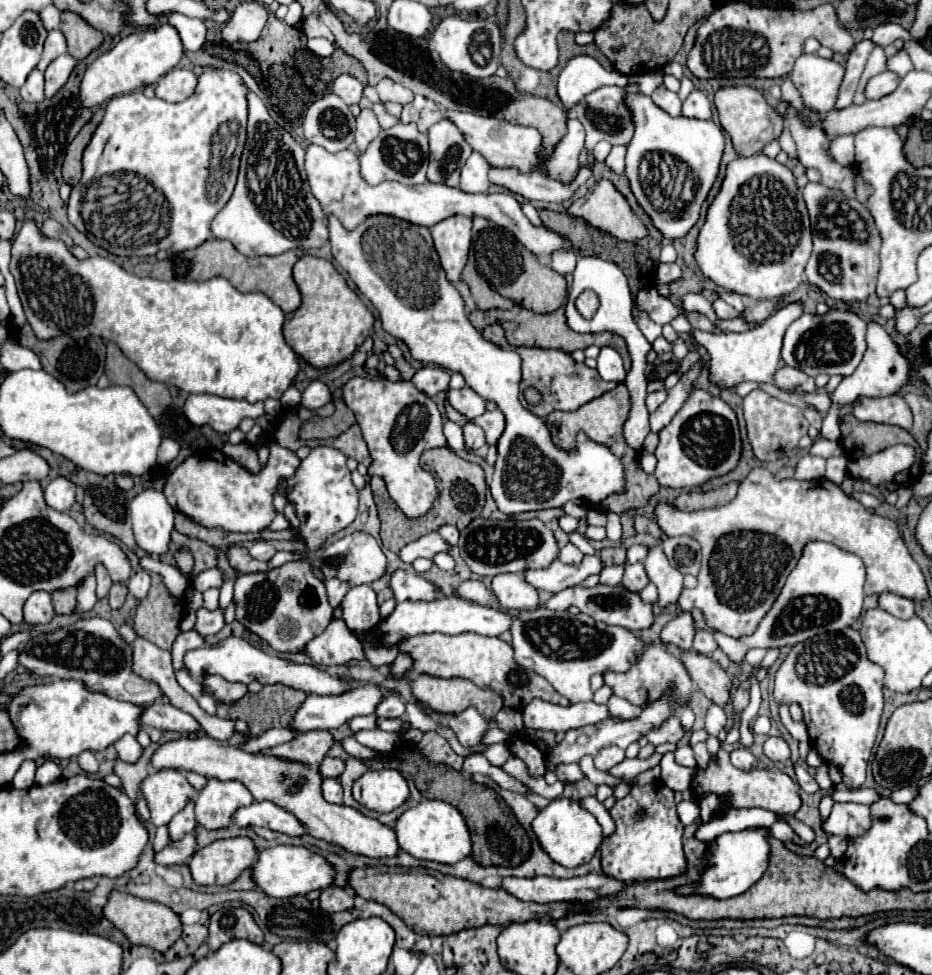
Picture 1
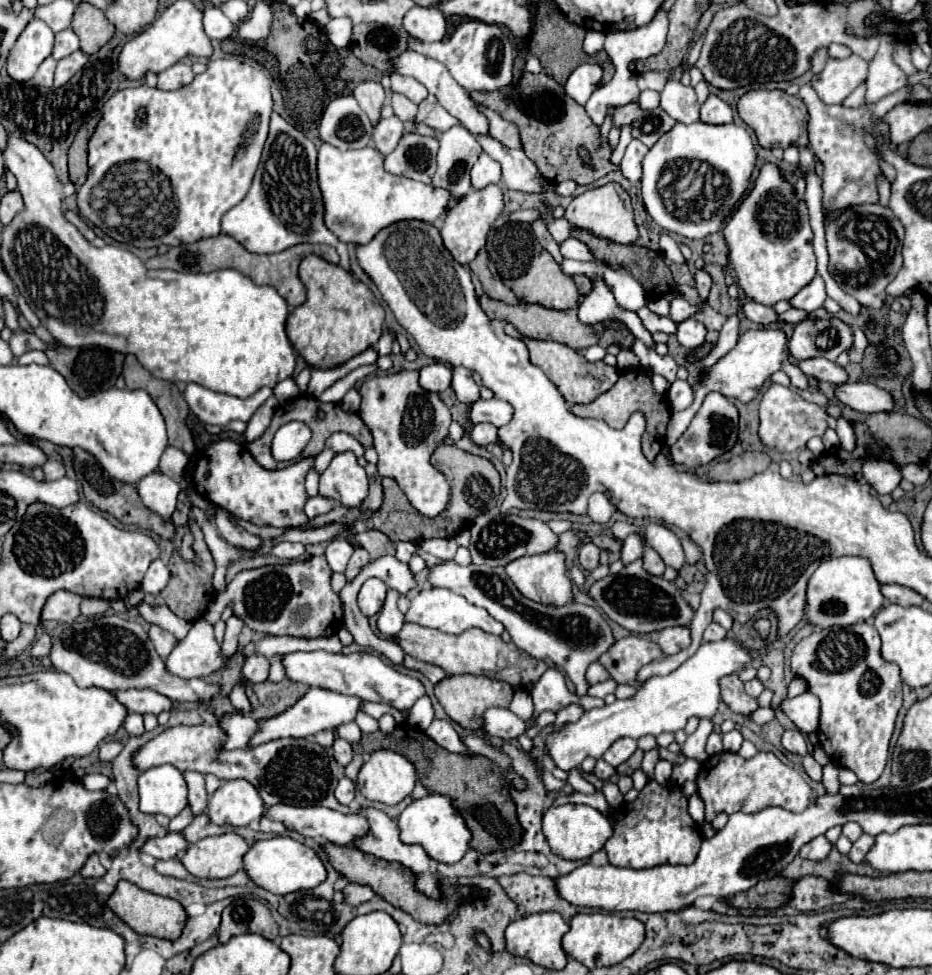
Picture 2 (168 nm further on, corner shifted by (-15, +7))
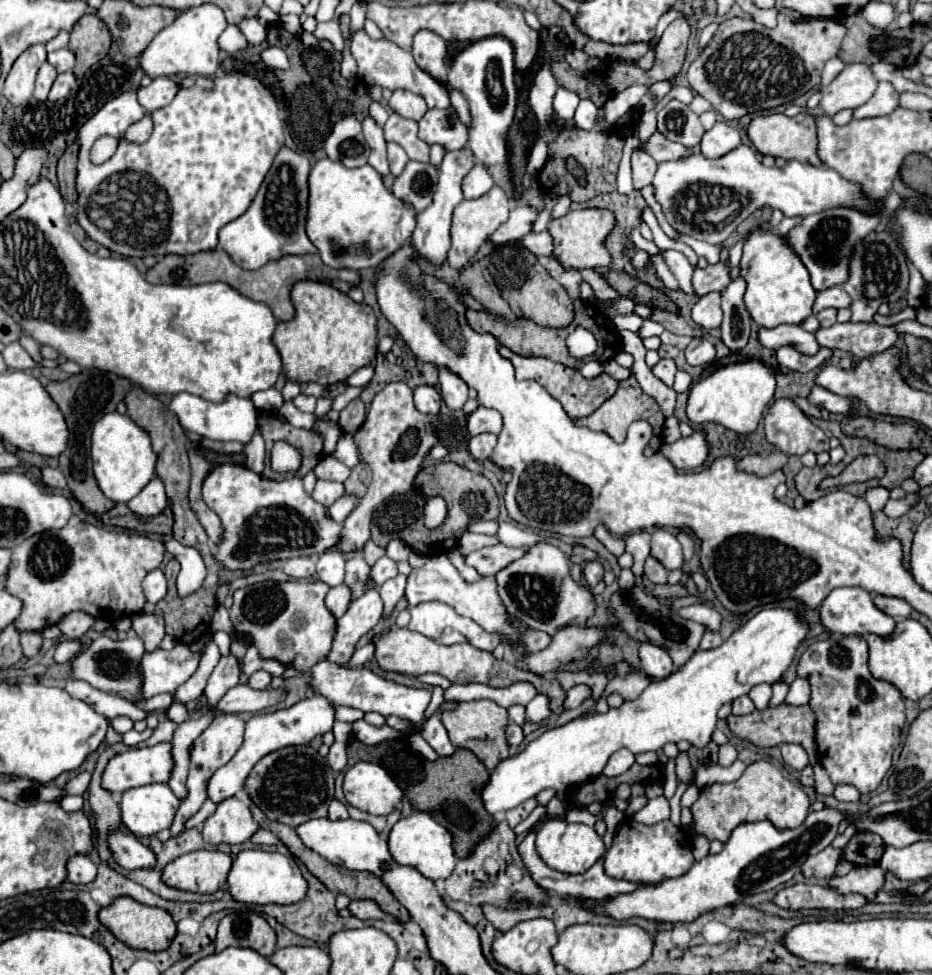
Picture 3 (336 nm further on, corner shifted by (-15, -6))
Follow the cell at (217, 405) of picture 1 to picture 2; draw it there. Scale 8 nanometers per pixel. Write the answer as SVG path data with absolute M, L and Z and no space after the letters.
M189 384L185 390L185 400L191 412L203 424L215 426L227 426L231 420L249 420L259 410L259 406L265 404L269 396L273 396L271 388L261 388L249 398L219 394L199 384Z

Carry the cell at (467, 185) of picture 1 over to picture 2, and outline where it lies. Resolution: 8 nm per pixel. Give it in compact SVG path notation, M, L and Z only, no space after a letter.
M483 152L471 170L473 188L483 190L489 184L499 184L499 182L501 182L501 164Z

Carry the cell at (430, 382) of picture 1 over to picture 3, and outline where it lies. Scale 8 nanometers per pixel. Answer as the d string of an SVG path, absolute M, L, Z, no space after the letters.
M429 385L417 387L417 389L415 389L415 407L417 407L421 413L437 415L437 413L439 413L439 407L441 407L441 397L439 397L439 393L435 391L435 387L429 387Z

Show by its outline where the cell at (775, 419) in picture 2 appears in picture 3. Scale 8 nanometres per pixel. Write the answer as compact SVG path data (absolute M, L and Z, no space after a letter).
M789 399L775 401L765 415L767 441L787 455L829 451L829 437L813 425L803 411Z

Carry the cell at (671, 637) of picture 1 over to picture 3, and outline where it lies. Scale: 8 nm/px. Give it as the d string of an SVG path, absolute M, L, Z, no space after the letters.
M641 643L639 659L641 659L641 671L647 677L663 679L673 671L673 661L667 655L667 651L659 649L659 647L651 645L651 643Z

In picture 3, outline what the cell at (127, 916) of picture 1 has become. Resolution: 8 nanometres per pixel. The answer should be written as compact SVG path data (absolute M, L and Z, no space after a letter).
M117 897L111 905L103 907L99 911L99 921L127 947L131 949L147 949L147 951L163 951L173 941L177 927L171 915L159 907L149 907L143 903L137 903L131 897Z

